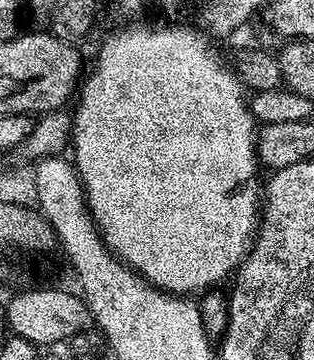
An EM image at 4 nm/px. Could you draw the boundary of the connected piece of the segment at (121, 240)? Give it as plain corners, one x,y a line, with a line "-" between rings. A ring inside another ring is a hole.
128,24
114,32
108,33
102,39
103,47
99,50
99,55
95,58
95,71
91,75
88,73
82,79
81,85
77,90
77,99
79,103
73,109
73,117
71,120
71,141
69,143
70,153
75,153
73,157
73,165
75,173
79,176
79,183
83,186
83,197
85,205
91,211
91,219
95,222
95,229
98,230
100,238
103,239
108,251
114,254
119,261
131,267
140,278
149,283
150,286
155,286
162,290
164,294
174,294
176,296
199,296
204,292
210,291
212,288
219,288
223,281
230,279
232,275
238,271
239,267
243,265
243,259
251,251
251,243
257,237
257,227
261,217
261,182
255,179
255,170
260,169
259,158
255,155
255,140
257,137
257,121
251,113
249,105
249,94
245,89
245,85
239,75
235,73
232,63
227,62
219,55
219,50
214,46
212,39
208,37
204,31
196,28
191,24
183,24
187,26
139,26
140,24

